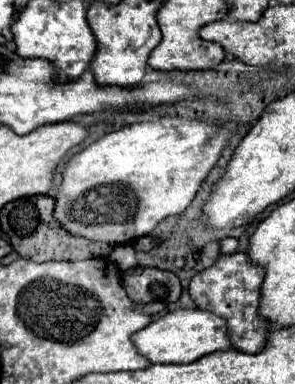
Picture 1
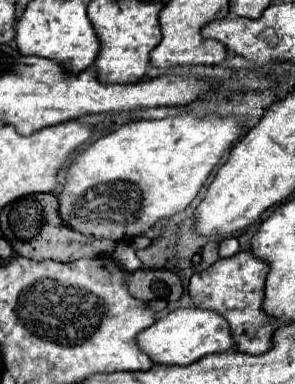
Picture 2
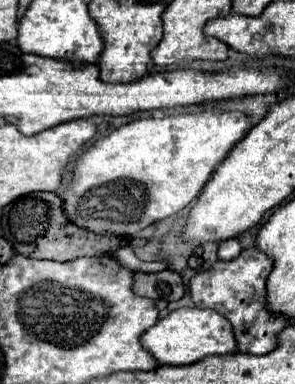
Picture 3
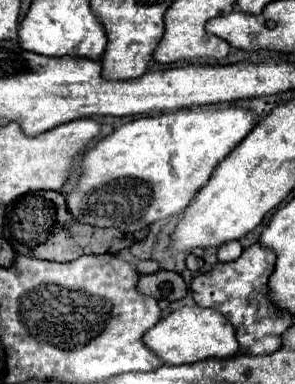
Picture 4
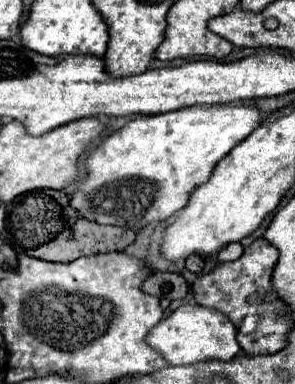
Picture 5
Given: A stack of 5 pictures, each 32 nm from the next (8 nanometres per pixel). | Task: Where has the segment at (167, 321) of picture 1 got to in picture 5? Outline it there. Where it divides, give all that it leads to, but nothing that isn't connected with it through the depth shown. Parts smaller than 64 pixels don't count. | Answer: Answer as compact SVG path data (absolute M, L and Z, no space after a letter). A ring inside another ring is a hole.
M184 304L174 310L168 318L156 324L156 328L152 328L148 334L148 344L156 348L172 366L192 366L210 360L228 362L242 352L236 340L236 326L228 320L228 316L200 304Z

